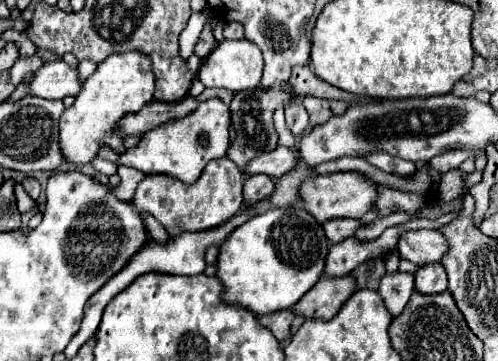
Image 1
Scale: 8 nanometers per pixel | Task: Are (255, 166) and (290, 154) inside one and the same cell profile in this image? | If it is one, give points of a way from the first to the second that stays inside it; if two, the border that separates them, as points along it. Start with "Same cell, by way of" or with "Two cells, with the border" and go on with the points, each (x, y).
Same cell, by way of (272, 155)

